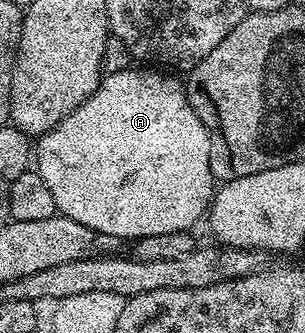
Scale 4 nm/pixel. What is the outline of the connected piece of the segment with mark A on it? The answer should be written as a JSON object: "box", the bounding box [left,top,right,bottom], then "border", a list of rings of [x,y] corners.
{"box":[34,67,214,239],"border":[[[133,67],[126,71],[101,76],[100,85],[92,92],[90,99],[86,99],[78,108],[70,111],[70,115],[61,119],[51,131],[39,134],[34,145],[34,169],[40,174],[42,183],[46,183],[50,195],[54,195],[59,216],[69,217],[78,223],[86,223],[86,227],[94,227],[94,231],[102,231],[106,235],[135,239],[146,235],[166,235],[170,231],[189,231],[193,228],[192,225],[202,221],[205,214],[209,212],[214,196],[214,178],[210,171],[210,135],[202,119],[198,119],[194,107],[190,107],[188,96],[184,94],[183,84],[167,75],[172,76],[152,67]]]}

